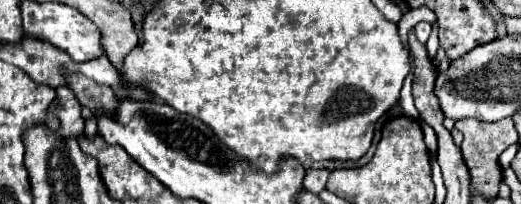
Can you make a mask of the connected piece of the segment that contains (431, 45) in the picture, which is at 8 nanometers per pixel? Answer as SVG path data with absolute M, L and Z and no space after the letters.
M434 27L434 29L432 29L432 35L430 35L430 39L428 39L426 47L428 47L428 55L430 55L430 59L432 59L432 61L434 61L434 65L436 65L436 73L440 73L438 63L436 63L436 51L438 51L438 27Z

